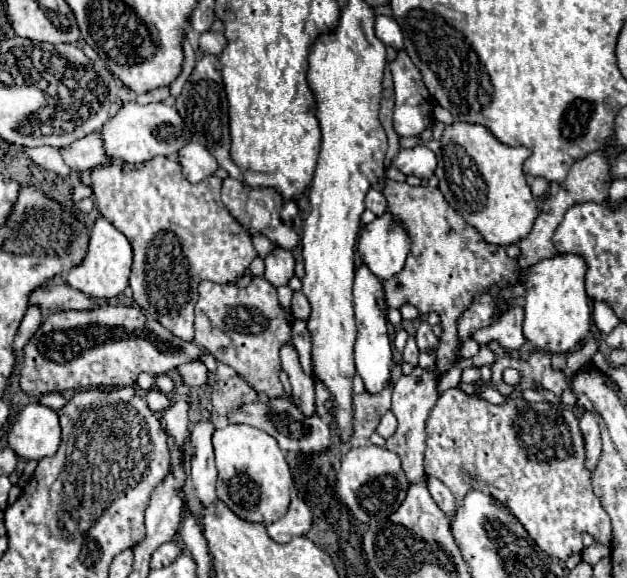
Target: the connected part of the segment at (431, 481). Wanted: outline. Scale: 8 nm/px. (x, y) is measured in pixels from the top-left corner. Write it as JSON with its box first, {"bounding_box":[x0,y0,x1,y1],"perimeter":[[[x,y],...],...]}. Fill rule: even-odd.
{"bounding_box":[427,476,455,516],"perimeter":[[[433,476],[427,478],[427,488],[429,488],[433,500],[439,504],[439,508],[441,508],[445,514],[453,516],[453,514],[455,514],[455,498],[453,498],[451,490],[449,490],[441,480],[437,480],[437,478],[433,478]]]}

